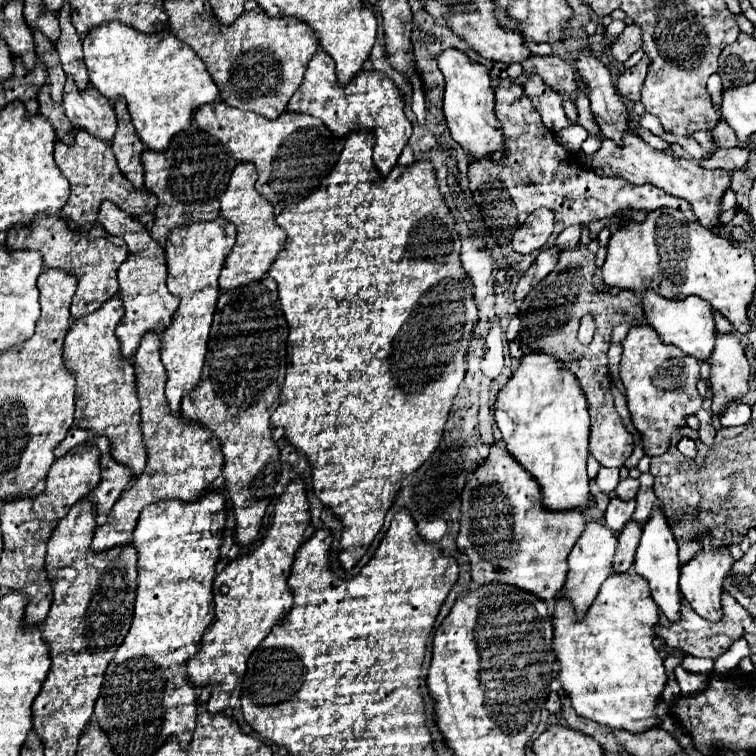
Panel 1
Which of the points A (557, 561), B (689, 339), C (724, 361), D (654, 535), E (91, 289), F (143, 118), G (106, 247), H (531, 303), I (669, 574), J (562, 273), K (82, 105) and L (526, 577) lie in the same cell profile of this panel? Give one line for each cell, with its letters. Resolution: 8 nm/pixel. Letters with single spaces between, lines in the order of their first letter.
A L
B
C
D I
E G
F
H J
K

